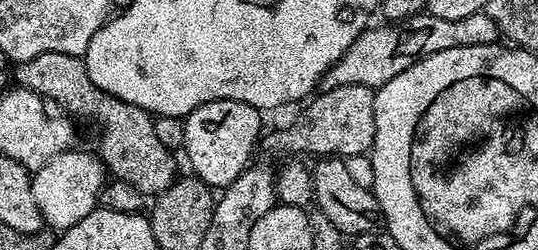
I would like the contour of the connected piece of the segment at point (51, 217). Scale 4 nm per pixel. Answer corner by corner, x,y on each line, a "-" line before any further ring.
71,147
56,155
32,177
32,195
36,195
36,207
40,207
42,220
51,230
61,231
80,223
99,204
102,186
108,180
108,170
93,152
81,153

